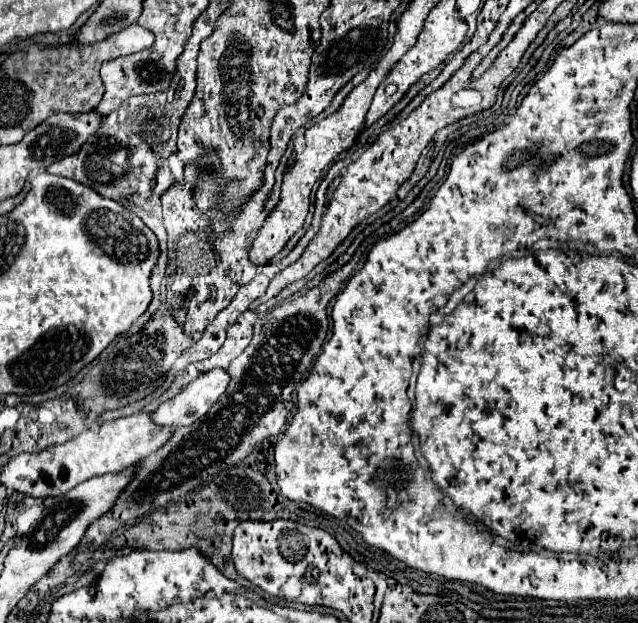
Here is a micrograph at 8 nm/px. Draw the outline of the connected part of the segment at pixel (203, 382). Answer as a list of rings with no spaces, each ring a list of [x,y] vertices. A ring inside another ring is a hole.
[[[211,369],[201,373],[195,381],[183,387],[181,393],[161,403],[151,419],[161,427],[183,427],[193,425],[197,419],[205,417],[209,407],[219,399],[219,395],[227,389],[229,375],[223,369]]]

